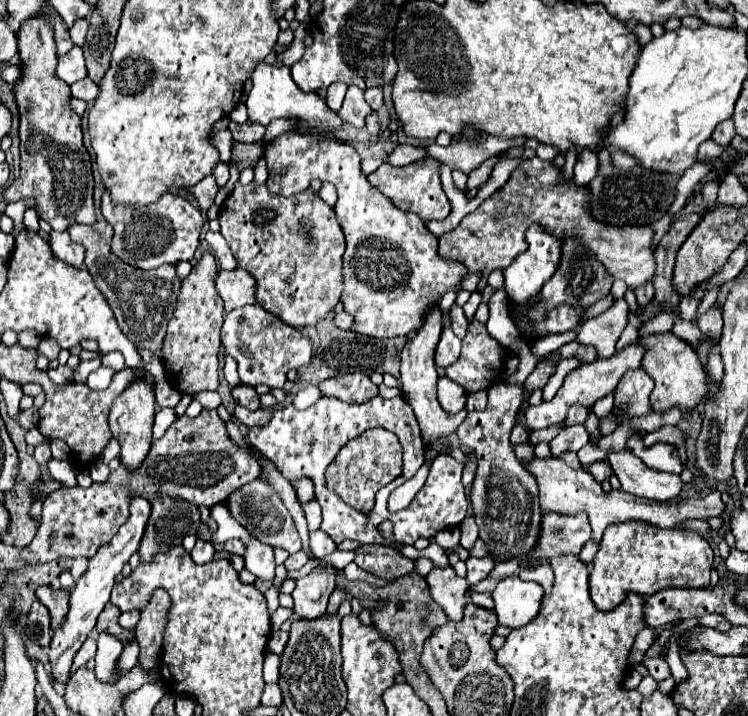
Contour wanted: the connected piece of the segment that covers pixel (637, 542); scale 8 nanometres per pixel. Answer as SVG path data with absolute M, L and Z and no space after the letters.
M642 521L610 525L592 561L590 599L600 611L610 611L618 607L628 593L648 597L670 587L706 589L710 585L712 559L712 547L696 531L660 529Z

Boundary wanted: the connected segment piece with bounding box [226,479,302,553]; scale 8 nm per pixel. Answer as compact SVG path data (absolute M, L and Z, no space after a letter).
M254 479L238 487L228 497L226 507L230 507L230 515L234 515L234 519L238 519L238 523L242 523L250 531L250 535L254 535L256 539L262 539L264 543L270 543L272 547L282 547L288 553L298 553L302 549L302 541L294 527L294 521L290 519L290 513L286 511L282 499L274 495L274 489L266 481Z

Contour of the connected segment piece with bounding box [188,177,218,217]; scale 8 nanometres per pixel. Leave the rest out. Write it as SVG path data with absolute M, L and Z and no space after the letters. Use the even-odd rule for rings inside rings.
M214 177L202 179L198 185L190 187L188 191L196 197L198 207L200 207L200 211L202 211L202 215L206 217L206 211L210 209L210 205L214 203L214 197L216 197L216 193L218 193L218 187L216 187L216 183L214 183Z

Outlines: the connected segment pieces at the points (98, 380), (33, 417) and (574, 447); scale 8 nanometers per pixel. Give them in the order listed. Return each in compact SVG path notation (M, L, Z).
M102 365L100 369L96 369L96 371L92 371L88 375L86 383L88 383L90 389L106 389L110 385L110 381L112 381L112 375L114 375L114 369Z
M26 409L26 411L20 411L20 415L18 415L18 423L28 431L28 429L32 429L32 427L36 427L38 425L38 409Z
M574 425L568 429L562 429L552 441L550 441L550 453L552 457L558 457L566 451L578 451L588 443L588 433L584 425Z

